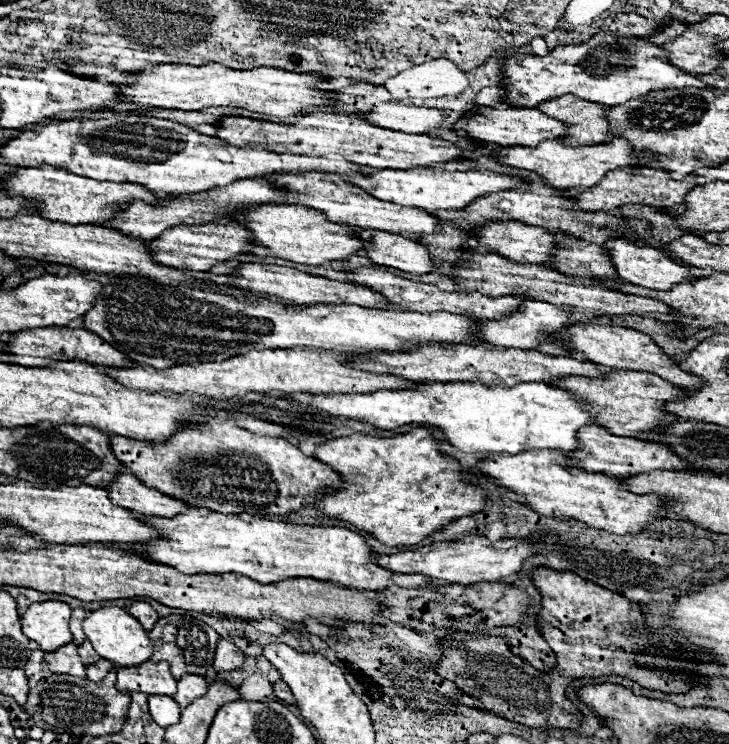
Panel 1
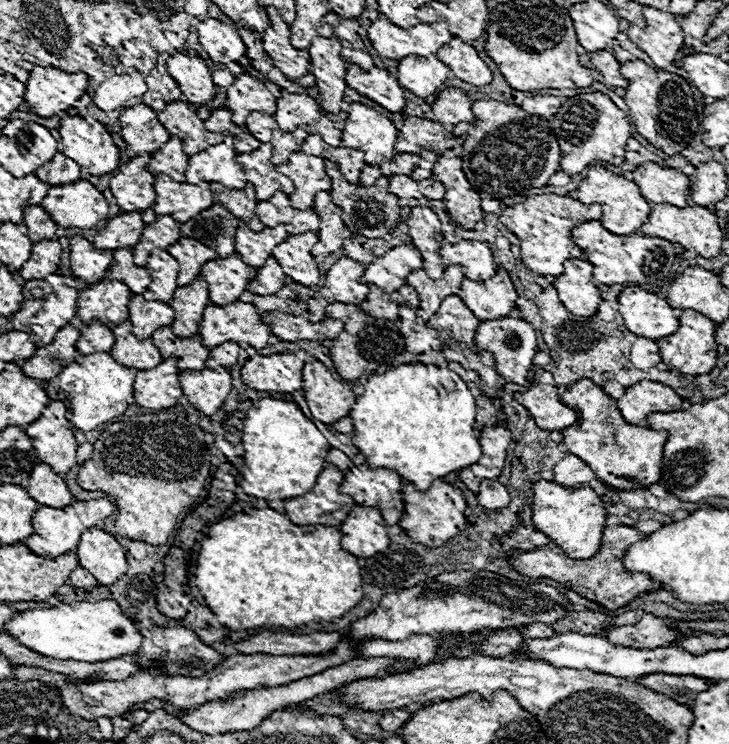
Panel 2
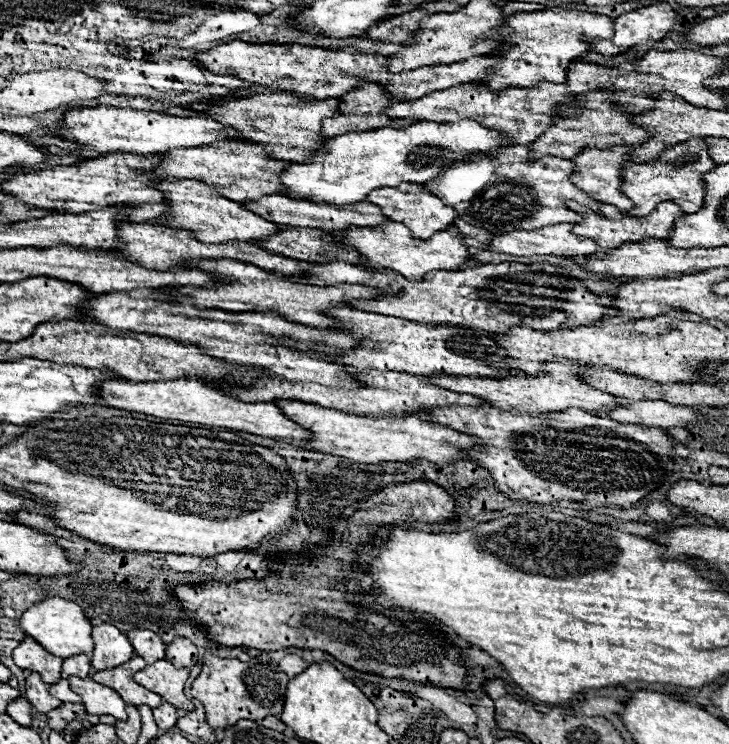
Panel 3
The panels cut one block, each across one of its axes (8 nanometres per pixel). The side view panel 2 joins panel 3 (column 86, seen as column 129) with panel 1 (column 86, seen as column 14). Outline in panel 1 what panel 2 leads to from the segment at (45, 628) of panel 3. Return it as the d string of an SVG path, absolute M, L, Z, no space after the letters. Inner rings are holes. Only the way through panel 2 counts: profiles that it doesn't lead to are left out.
M118 606L98 608L98 610L90 612L90 616L86 616L86 620L82 622L82 628L84 628L86 638L98 652L98 656L104 660L110 660L122 668L138 666L138 664L150 660L150 656L152 656L152 644L148 640L148 634L144 632L142 624L134 616L130 616L124 608L118 608Z

